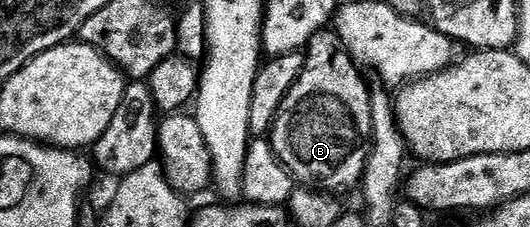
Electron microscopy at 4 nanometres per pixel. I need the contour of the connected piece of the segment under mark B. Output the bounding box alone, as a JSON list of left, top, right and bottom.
[271,27,373,195]

